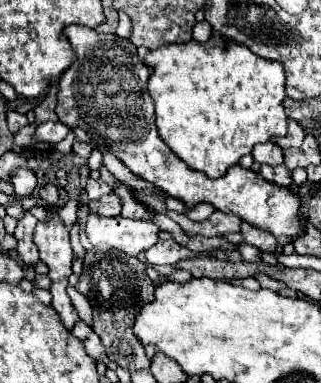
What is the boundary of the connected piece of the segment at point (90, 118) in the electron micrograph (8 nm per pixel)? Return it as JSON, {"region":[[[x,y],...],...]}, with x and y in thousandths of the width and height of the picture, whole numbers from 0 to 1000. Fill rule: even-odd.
{"region":[[[212,65],[199,76],[237,159],[206,180],[181,211],[174,300],[212,332],[262,337],[287,368],[324,394],[355,399],[411,452],[498,488],[542,520],[598,540],[611,530],[654,530],[679,551],[741,561],[791,593],[835,598],[866,640],[903,634],[941,608],[935,520],[891,488],[835,478],[810,452],[729,431],[685,467],[648,467],[629,452],[579,436],[492,358],[480,321],[480,269],[455,211],[474,191],[461,170],[430,154],[424,123],[399,102],[361,91],[312,91],[293,76]]]}

